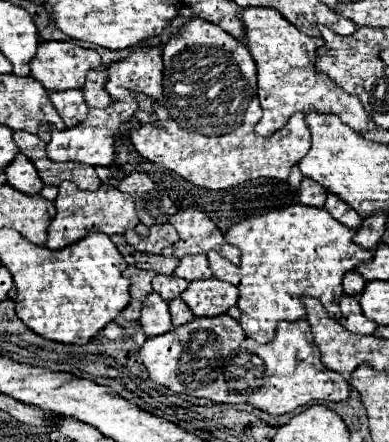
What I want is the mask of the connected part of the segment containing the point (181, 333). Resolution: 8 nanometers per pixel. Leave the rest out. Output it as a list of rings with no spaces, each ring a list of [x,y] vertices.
[[[228,315],[216,317],[196,317],[164,335],[146,339],[140,349],[142,361],[154,383],[170,387],[174,393],[184,393],[192,397],[204,397],[214,403],[250,403],[270,415],[284,415],[310,401],[344,401],[350,395],[350,385],[346,379],[330,369],[324,369],[316,345],[312,341],[310,325],[306,319],[280,321],[276,335],[270,343],[256,343],[244,335],[238,321]]]

